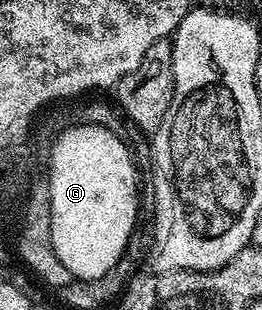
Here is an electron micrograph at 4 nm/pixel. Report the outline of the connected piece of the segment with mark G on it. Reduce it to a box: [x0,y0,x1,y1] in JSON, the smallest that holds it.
[51,124,139,281]

